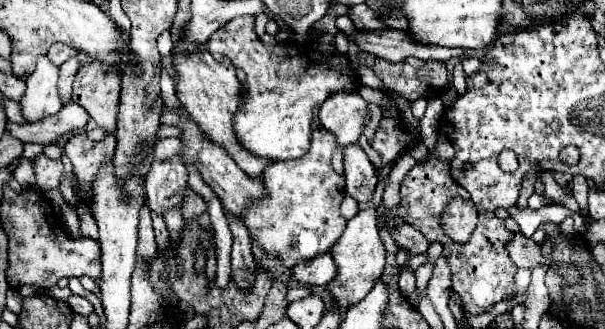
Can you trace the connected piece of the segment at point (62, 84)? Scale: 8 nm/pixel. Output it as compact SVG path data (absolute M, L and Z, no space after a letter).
M79 54L71 56L67 62L61 64L61 76L59 76L59 94L63 98L63 104L69 104L71 102L71 84L73 84L73 78L79 70Z

